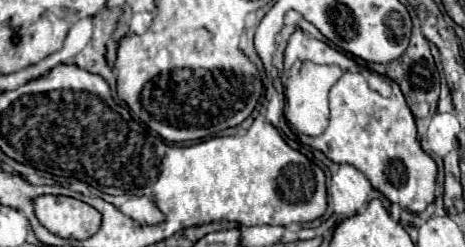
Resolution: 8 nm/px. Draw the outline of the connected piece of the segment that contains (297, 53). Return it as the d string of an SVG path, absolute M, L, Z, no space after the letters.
M296 31L286 47L286 77L290 75L290 69L296 61L338 65L344 71L336 85L330 89L330 127L322 133L322 137L302 135L297 137L298 140L312 149L322 151L334 163L354 165L386 199L412 213L422 213L430 203L434 203L438 167L434 159L420 147L414 115L406 105L400 87L392 83L394 95L390 99L382 99L380 93L366 85L361 68L354 59L332 49L328 43L308 37L302 31Z

